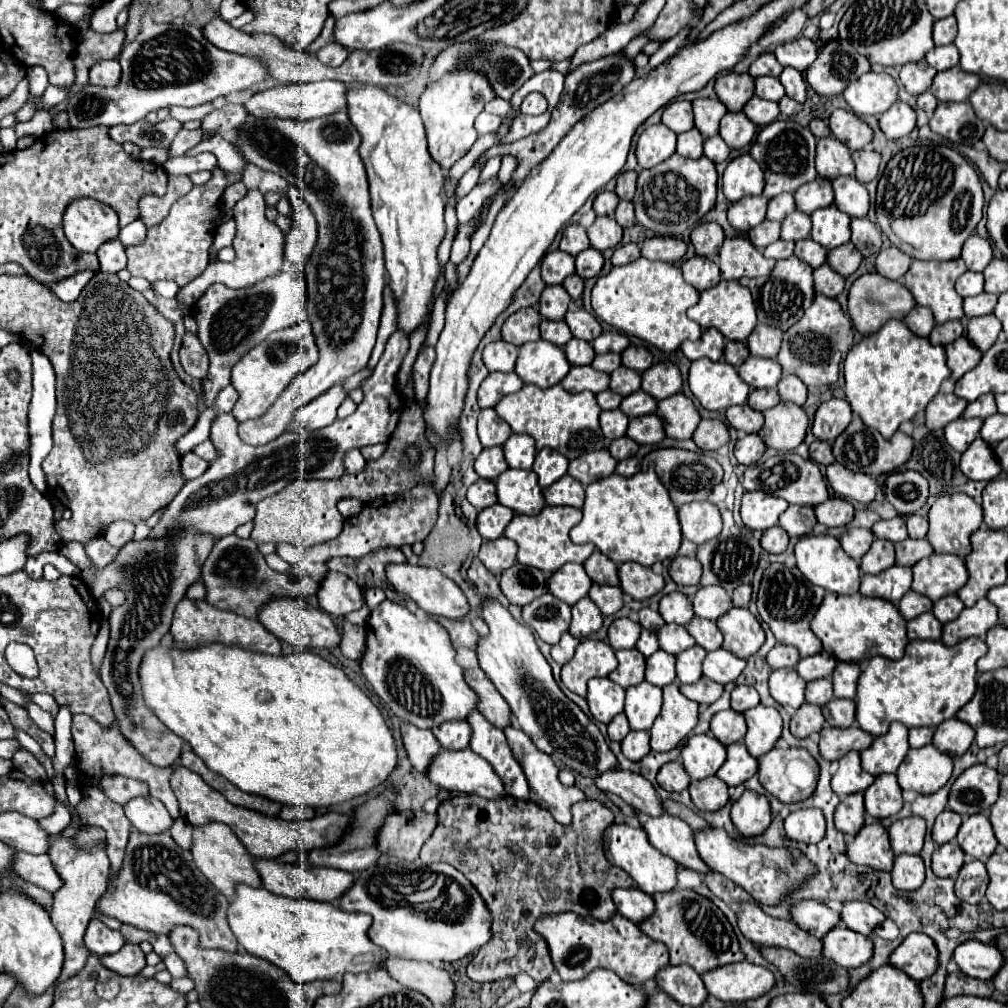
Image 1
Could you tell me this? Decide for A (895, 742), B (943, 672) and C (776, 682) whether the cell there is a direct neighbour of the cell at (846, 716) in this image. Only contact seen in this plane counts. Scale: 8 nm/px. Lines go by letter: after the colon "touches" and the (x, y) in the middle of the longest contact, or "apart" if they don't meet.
A: apart
B: touches (856, 711)
C: apart

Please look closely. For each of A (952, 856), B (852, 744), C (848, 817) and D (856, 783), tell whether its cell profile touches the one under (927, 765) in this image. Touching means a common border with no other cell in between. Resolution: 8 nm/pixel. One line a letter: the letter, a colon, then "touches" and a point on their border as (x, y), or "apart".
A: apart
B: apart
C: apart
D: apart

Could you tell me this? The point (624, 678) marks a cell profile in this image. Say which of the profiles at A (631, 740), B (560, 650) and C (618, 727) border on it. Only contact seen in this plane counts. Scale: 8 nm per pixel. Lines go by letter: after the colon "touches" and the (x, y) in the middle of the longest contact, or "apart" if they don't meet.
A: apart
B: apart
C: apart

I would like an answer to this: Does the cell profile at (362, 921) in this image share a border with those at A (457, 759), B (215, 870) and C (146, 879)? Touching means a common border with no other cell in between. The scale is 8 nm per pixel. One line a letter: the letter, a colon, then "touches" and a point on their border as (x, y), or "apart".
A: apart
B: touches (244, 884)
C: touches (229, 926)

